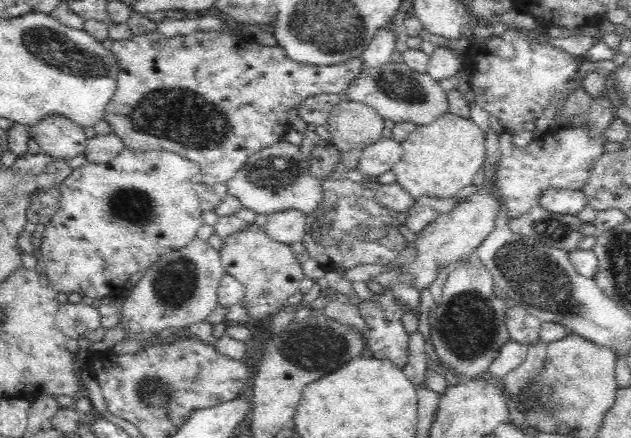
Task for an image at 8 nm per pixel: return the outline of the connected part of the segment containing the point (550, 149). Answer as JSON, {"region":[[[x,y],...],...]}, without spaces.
{"region":[[[589,123],[585,126],[569,127],[545,135],[545,147],[524,147],[513,144],[510,132],[500,135],[500,162],[496,171],[496,185],[500,190],[504,207],[510,219],[517,219],[539,205],[541,195],[548,189],[581,190],[588,182],[594,161],[605,153],[604,135],[599,138],[589,136]]]}

